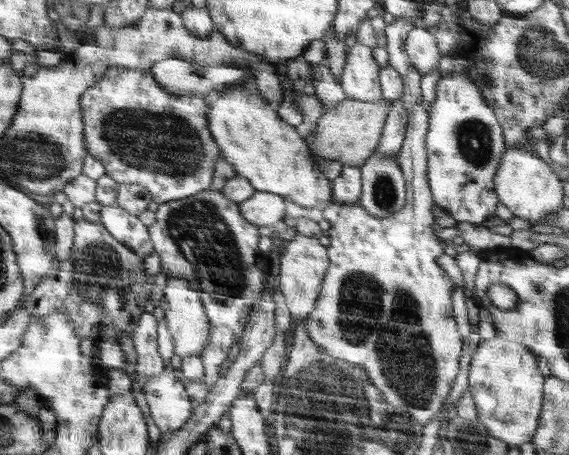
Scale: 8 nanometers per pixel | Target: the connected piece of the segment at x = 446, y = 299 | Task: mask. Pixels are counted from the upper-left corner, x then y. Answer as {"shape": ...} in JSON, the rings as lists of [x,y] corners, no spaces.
{"shape":[[[396,17],[394,22],[388,23],[383,30],[383,35],[386,36],[387,45],[386,51],[389,56],[389,66],[394,68],[396,72],[400,73],[403,80],[403,95],[400,100],[403,102],[405,109],[409,112],[409,124],[406,127],[405,140],[402,143],[402,148],[397,152],[397,158],[399,166],[402,168],[402,172],[405,175],[408,186],[408,201],[404,209],[400,209],[398,212],[394,212],[394,215],[388,215],[384,218],[380,218],[378,215],[371,215],[365,208],[362,208],[358,203],[356,204],[340,204],[333,202],[328,208],[322,210],[322,216],[328,220],[331,224],[331,228],[328,231],[330,238],[329,245],[329,257],[330,257],[330,270],[324,277],[321,284],[321,291],[316,301],[313,312],[305,320],[300,322],[309,333],[309,337],[313,339],[322,351],[326,354],[350,362],[350,364],[356,364],[361,366],[366,374],[372,379],[374,386],[381,390],[382,395],[386,396],[386,402],[390,402],[392,406],[398,409],[408,412],[414,419],[418,420],[420,426],[426,426],[430,423],[431,418],[440,412],[440,406],[442,406],[442,400],[448,396],[450,388],[452,388],[452,382],[458,374],[458,360],[462,356],[462,344],[464,344],[464,338],[462,334],[458,334],[456,330],[456,322],[454,322],[454,316],[452,316],[452,290],[454,290],[454,284],[452,280],[446,276],[446,272],[436,264],[436,258],[444,254],[444,250],[440,248],[440,240],[436,238],[434,230],[432,230],[432,224],[434,224],[434,201],[431,188],[429,186],[428,177],[428,152],[427,152],[427,133],[429,132],[429,112],[422,107],[422,95],[420,88],[420,79],[422,74],[414,68],[410,63],[409,55],[405,52],[405,42],[408,37],[409,31],[415,27],[415,24],[408,19],[402,17]]]}

